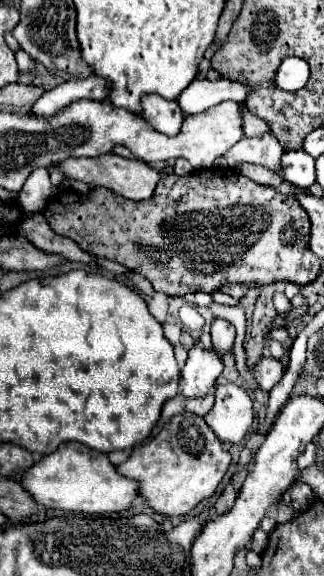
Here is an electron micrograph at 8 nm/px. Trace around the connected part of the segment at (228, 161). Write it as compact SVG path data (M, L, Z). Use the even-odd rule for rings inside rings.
M267 132L263 136L253 136L253 138L245 136L243 140L239 140L239 144L235 144L235 148L231 148L231 152L227 152L223 158L217 158L213 168L227 170L227 168L235 168L241 162L253 162L279 174L281 154L283 154L283 146L279 146L275 134Z

